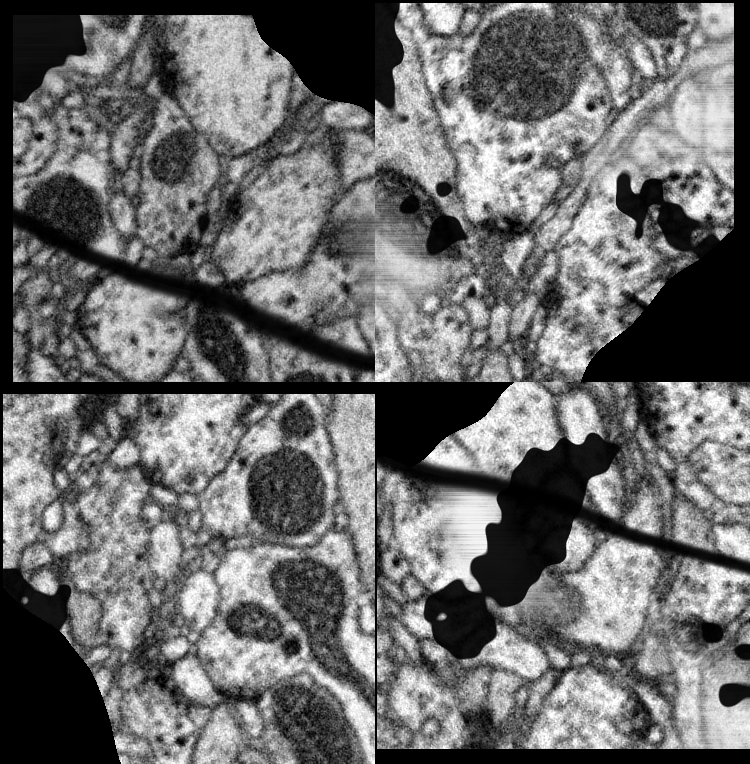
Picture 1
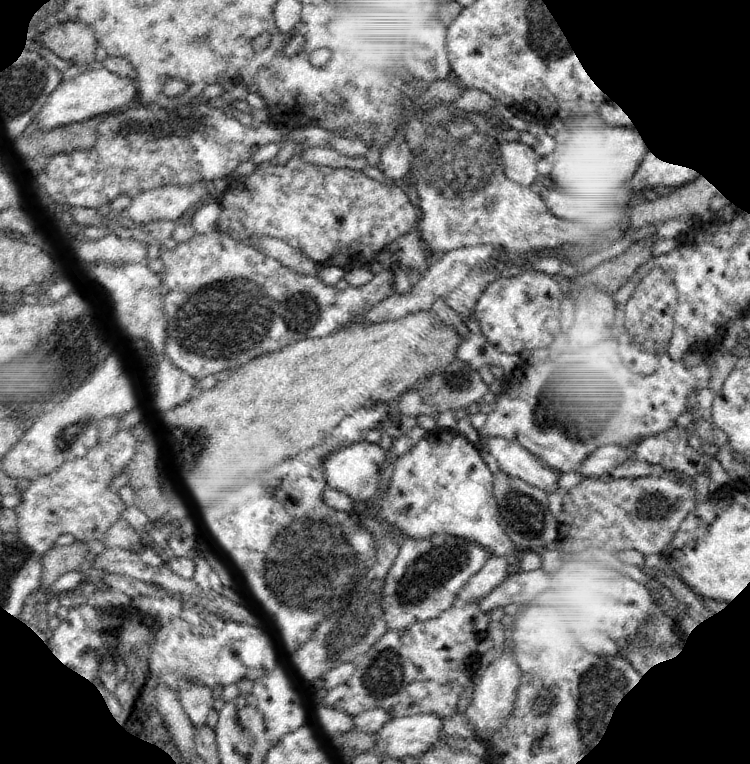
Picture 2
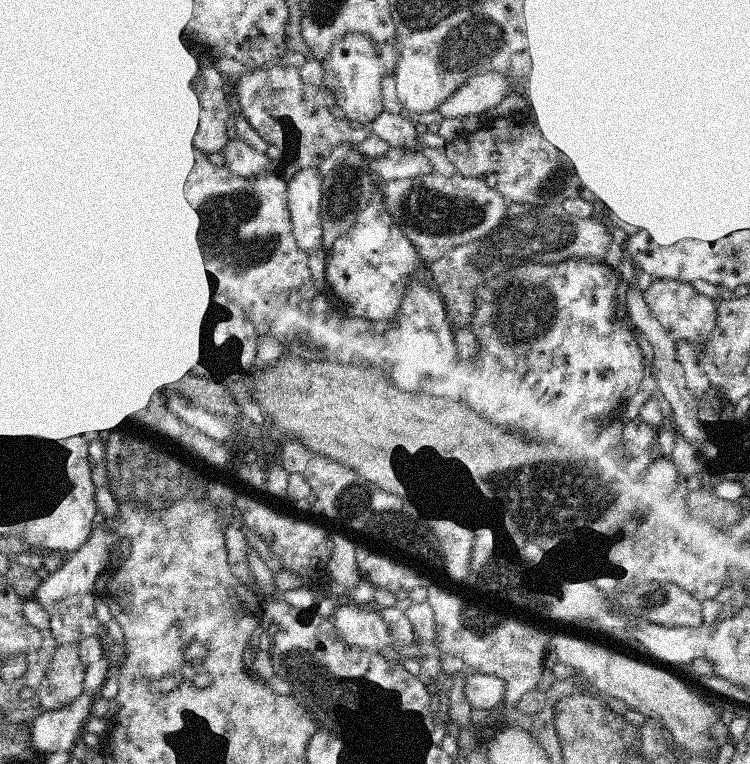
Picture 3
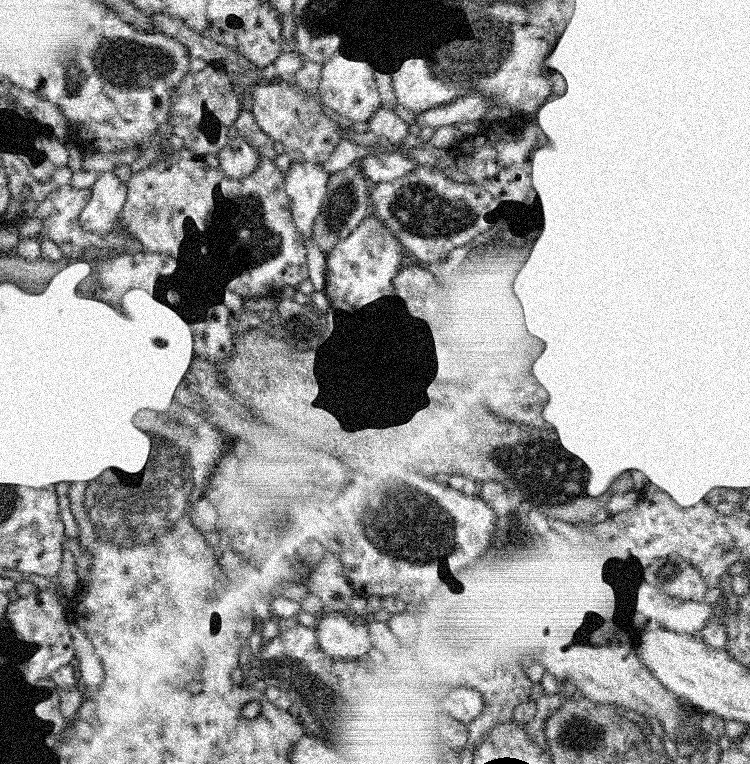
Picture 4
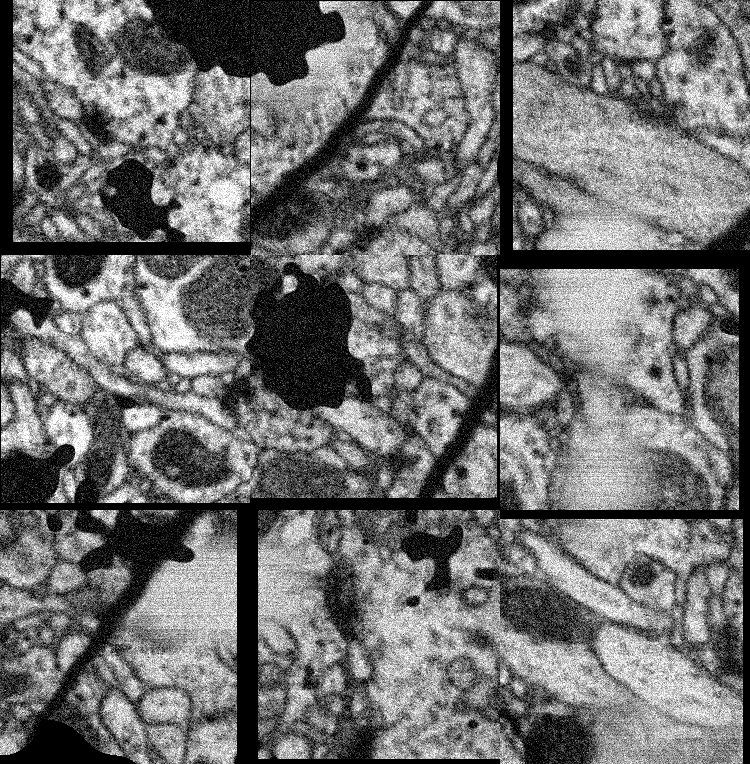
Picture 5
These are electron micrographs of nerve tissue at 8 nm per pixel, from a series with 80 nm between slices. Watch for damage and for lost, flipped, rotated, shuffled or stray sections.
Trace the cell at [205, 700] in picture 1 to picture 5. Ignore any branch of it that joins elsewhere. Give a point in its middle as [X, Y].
[158, 707]

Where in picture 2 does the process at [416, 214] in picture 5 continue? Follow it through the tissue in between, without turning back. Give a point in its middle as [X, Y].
[57, 560]

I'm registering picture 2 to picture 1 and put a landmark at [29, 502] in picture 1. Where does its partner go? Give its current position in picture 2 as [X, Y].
[188, 62]

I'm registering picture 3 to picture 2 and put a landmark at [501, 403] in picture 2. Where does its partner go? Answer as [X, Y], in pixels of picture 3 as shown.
[283, 283]

